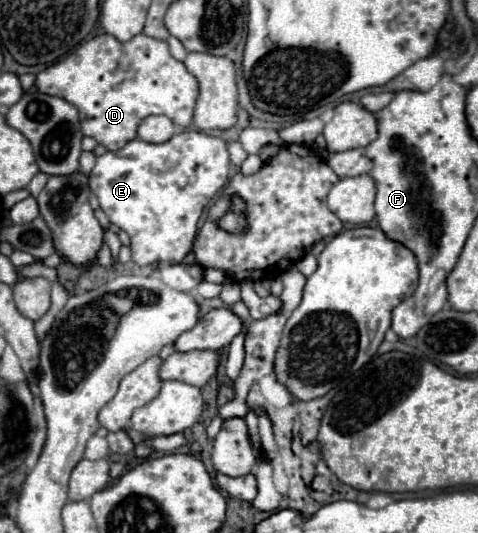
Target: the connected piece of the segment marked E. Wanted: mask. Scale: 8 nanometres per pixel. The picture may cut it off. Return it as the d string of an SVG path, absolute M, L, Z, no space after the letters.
M184 131L160 145L132 139L122 149L108 151L98 157L90 173L90 189L98 197L102 211L110 217L110 223L118 225L130 235L132 261L136 261L138 265L150 265L158 261L180 263L192 249L196 225L206 203L228 181L228 165L228 145L220 137L212 137L202 131Z

